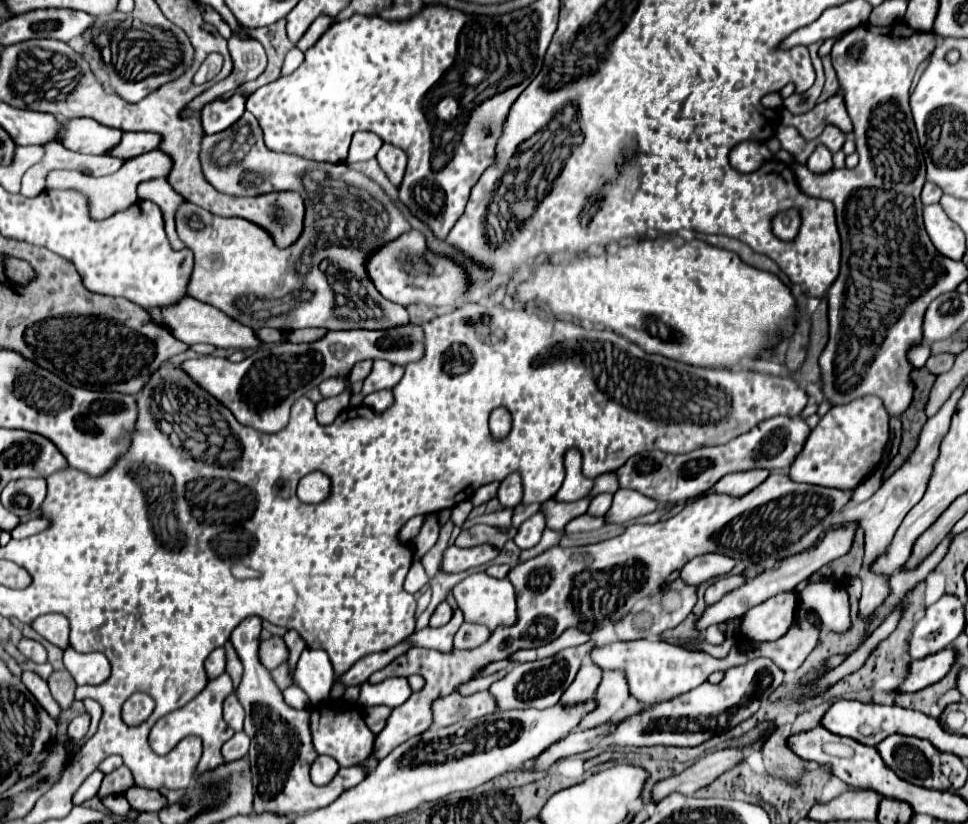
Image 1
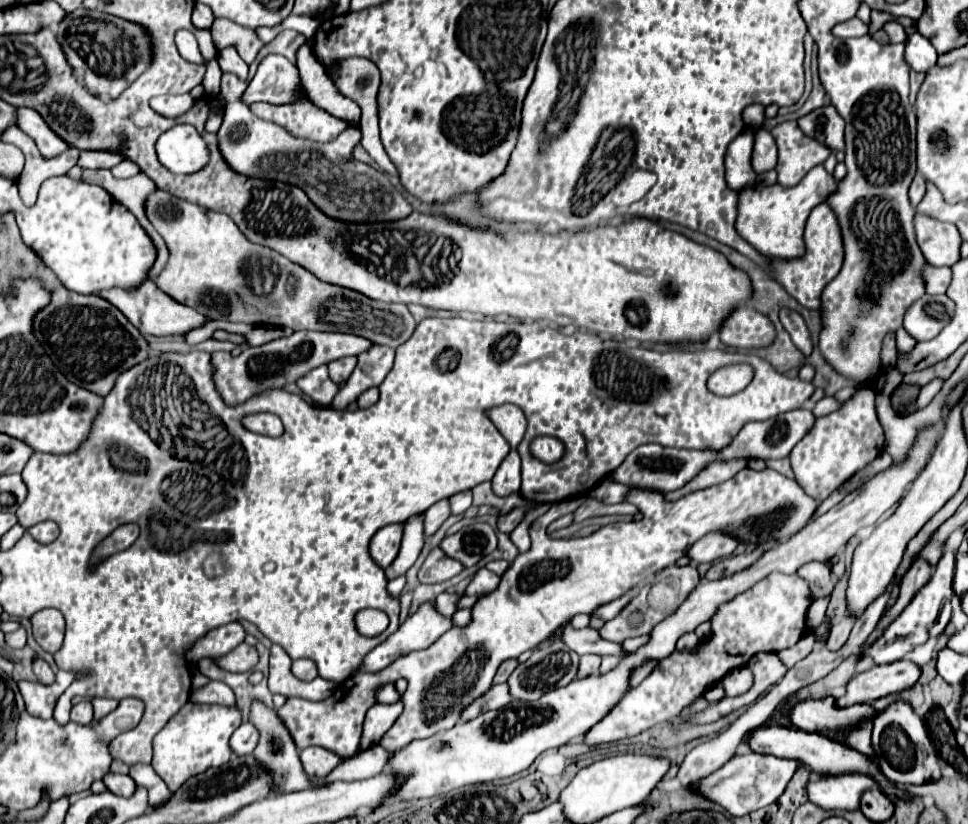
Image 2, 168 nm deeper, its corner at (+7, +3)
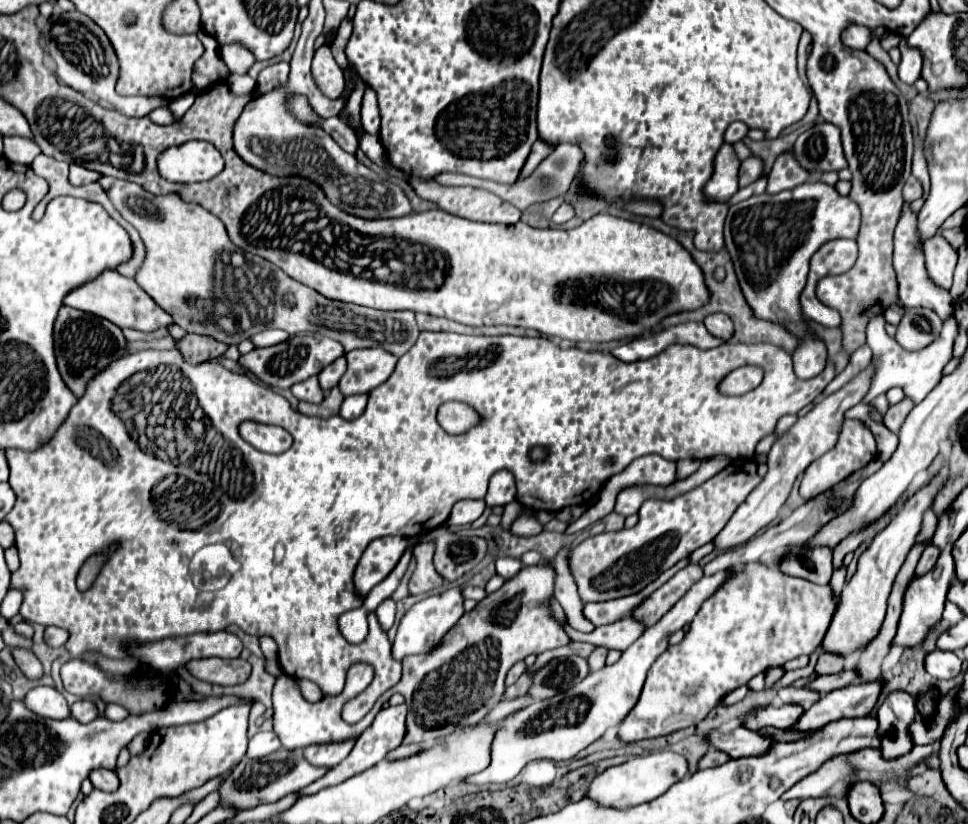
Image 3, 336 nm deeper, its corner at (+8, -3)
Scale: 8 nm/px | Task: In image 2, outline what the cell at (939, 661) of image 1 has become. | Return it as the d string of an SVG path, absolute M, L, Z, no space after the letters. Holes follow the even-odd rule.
M901 659L897 663L875 665L869 671L857 673L849 685L847 693L837 699L839 707L851 707L855 703L871 703L879 697L887 697L891 693L901 693L911 689L921 675L921 667L909 659Z

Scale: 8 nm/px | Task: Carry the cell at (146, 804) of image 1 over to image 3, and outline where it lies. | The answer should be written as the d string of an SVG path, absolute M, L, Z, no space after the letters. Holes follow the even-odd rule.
M94 769L94 771L88 775L88 779L92 781L92 785L94 785L96 789L102 789L102 791L114 791L114 789L120 785L116 773L110 771L110 769Z

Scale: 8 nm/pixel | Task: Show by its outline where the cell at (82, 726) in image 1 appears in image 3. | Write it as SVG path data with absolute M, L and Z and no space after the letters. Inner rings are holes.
M82 699L82 701L76 701L72 705L72 717L78 719L80 723L88 723L88 721L98 717L98 709L96 709L96 705L92 701Z

